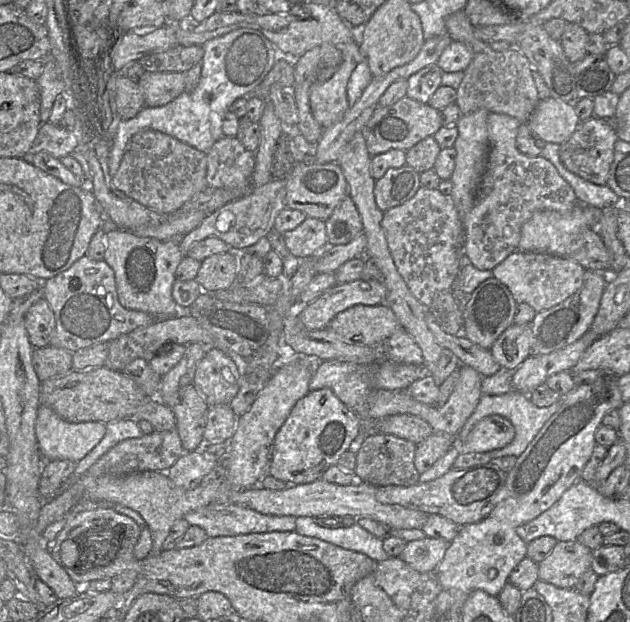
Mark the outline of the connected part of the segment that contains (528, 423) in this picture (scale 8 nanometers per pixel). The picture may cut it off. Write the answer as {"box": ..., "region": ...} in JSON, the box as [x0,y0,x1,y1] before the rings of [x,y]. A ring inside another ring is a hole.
{"box":[456,391,559,459],"region":[[[510,391],[500,395],[482,395],[474,412],[467,419],[462,429],[456,435],[456,442],[464,442],[474,425],[477,424],[481,419],[486,416],[497,414],[507,418],[512,423],[515,429],[515,435],[513,440],[508,445],[501,449],[490,451],[489,455],[493,459],[505,456],[518,457],[525,451],[527,446],[535,438],[549,418],[558,410],[558,408],[559,401],[548,407],[537,407],[531,402],[527,394],[518,391]]]}

